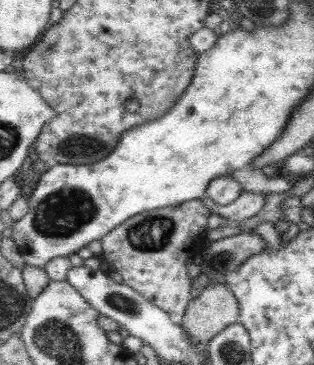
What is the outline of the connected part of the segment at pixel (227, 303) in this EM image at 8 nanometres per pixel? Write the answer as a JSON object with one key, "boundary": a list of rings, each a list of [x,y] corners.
{"boundary":[[[219,283],[208,284],[186,306],[179,327],[186,335],[204,344],[238,317],[235,297]]]}

